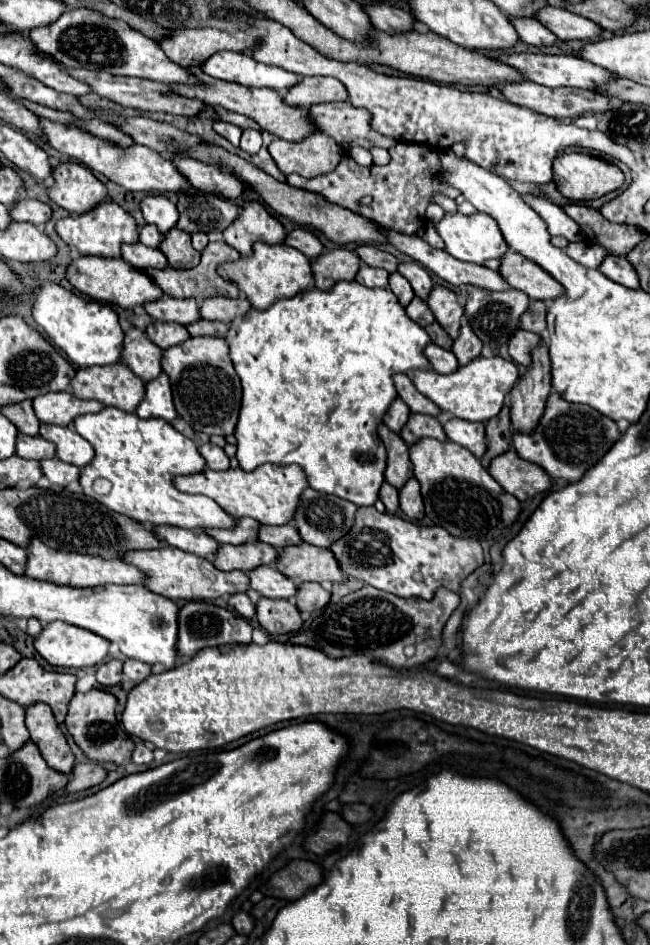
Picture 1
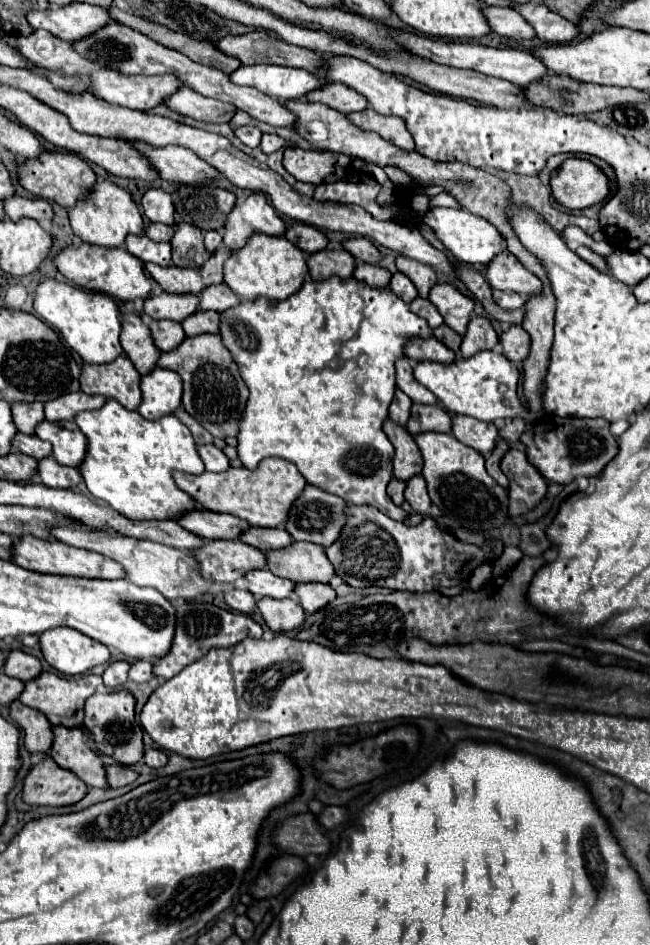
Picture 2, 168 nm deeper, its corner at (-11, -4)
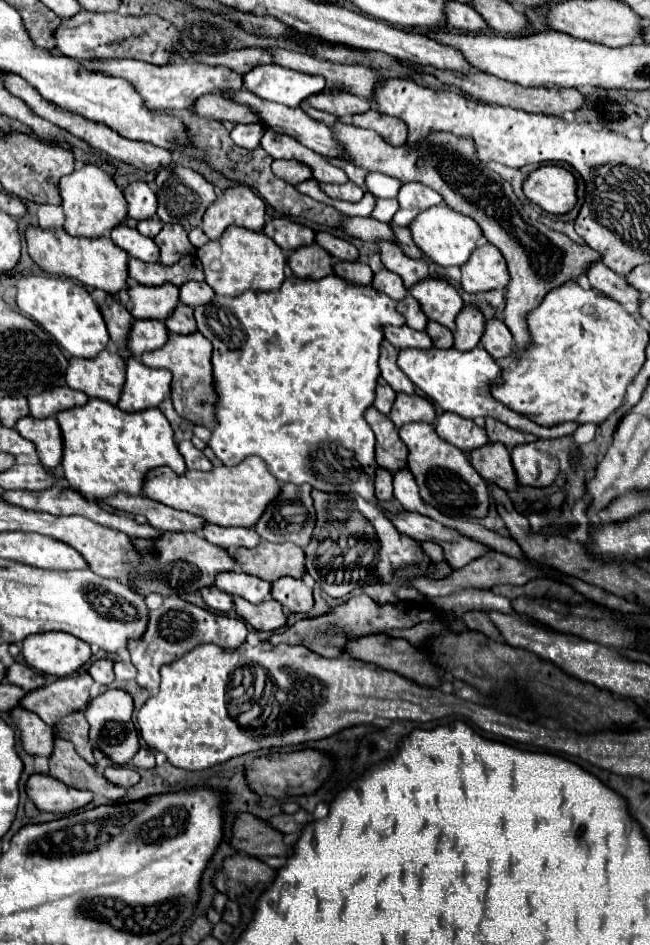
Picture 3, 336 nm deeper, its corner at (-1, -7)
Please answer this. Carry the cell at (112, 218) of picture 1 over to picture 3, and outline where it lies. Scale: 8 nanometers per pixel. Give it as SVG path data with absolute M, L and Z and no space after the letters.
M85 164L77 168L73 174L63 176L59 182L61 198L63 198L63 212L65 212L65 226L63 230L71 236L81 238L101 238L111 232L115 226L123 224L127 218L127 200L123 192L115 186L109 174L99 170L95 164Z

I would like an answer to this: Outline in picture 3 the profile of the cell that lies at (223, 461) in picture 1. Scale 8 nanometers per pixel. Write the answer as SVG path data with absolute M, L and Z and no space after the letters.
M181 442L179 444L179 452L183 454L185 464L187 464L189 470L203 470L203 472L207 472L207 470L213 468L211 462L207 460L207 456L199 448L195 448L193 442Z

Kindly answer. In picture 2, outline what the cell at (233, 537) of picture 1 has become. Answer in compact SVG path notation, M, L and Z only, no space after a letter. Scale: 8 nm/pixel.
M195 507L183 513L177 519L177 523L183 529L197 533L203 539L237 539L237 533L249 527L249 523L241 521L239 517L225 515L225 513L213 513L201 507Z

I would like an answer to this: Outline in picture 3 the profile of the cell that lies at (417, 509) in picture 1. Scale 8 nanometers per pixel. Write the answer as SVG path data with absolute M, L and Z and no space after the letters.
M405 468L405 470L399 470L393 474L393 486L395 486L395 498L401 502L401 506L409 512L419 512L419 514L425 514L425 516L437 516L435 520L443 520L443 516L433 510L429 504L425 504L419 496L419 488L415 484L415 478L413 474Z

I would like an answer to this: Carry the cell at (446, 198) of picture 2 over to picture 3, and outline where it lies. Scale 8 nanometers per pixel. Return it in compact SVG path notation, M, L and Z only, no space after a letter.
M417 182L403 184L399 190L399 210L395 212L391 224L409 226L411 220L415 220L419 212L431 206L439 206L439 204L443 204L443 198L435 190Z

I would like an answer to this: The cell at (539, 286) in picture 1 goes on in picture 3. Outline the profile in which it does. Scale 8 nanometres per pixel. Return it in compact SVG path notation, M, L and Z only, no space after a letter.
M483 244L477 246L477 250L471 254L467 264L461 266L461 286L465 292L489 292L495 288L507 288L509 284L509 274L505 260L501 252L493 244Z

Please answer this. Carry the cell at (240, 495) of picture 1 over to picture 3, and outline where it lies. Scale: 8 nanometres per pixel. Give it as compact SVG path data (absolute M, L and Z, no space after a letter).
M247 456L241 464L233 468L221 466L209 472L187 470L181 476L167 466L155 468L147 474L143 494L171 508L197 514L217 526L255 526L255 520L259 520L267 504L271 504L271 500L279 494L281 486L283 482L271 476L263 460L259 460L257 456Z

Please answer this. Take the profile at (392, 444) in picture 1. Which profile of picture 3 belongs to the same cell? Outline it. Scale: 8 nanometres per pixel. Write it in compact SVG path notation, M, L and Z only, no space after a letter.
M373 406L365 412L365 420L377 436L375 446L375 460L381 468L389 472L397 472L407 468L407 446L401 442L395 424L391 424L389 416L379 414Z

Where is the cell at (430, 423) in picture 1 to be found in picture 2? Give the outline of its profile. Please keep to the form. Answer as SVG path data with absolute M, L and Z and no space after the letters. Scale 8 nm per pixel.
M415 403L411 407L411 417L409 417L405 429L411 435L419 435L425 431L449 433L451 431L451 417L441 405L419 405L419 403Z

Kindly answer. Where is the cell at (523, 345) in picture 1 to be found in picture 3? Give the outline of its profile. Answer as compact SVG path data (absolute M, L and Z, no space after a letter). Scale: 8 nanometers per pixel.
M489 320L485 324L485 334L481 338L481 346L495 360L499 360L499 358L505 358L513 352L513 336L501 320Z

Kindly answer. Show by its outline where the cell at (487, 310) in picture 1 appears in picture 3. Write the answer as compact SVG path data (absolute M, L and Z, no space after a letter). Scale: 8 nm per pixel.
M491 290L491 292L487 292L485 294L485 300L493 308L497 308L497 310L503 310L503 306L505 306L505 294L503 294L503 290Z

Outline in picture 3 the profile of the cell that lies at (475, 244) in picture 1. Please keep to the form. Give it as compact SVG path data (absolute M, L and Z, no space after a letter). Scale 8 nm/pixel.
M445 204L433 206L433 208L421 212L411 222L409 230L411 230L413 242L421 248L421 252L445 268L447 266L463 266L469 260L471 250L475 250L479 246L479 242L483 240L483 232L481 232L479 224L475 224L475 220L471 220L459 212L453 212Z

